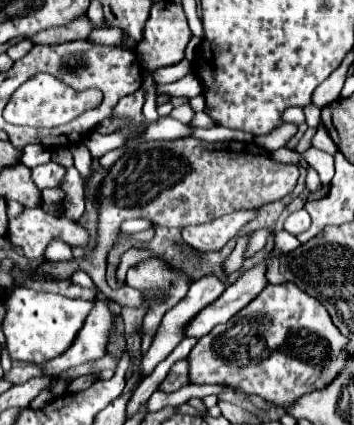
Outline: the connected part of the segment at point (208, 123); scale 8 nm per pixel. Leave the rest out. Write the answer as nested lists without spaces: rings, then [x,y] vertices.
[[[197,96],[193,98],[193,111],[195,113],[191,124],[196,128],[211,128],[215,125],[214,121],[203,112],[202,101],[204,98],[202,96]]]

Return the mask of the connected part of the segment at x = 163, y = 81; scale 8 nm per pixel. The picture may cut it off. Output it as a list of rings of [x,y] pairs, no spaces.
[[[187,59],[175,63],[175,65],[169,65],[169,67],[163,67],[163,69],[157,69],[155,71],[155,81],[159,85],[167,85],[167,83],[175,83],[179,79],[183,79],[187,73],[191,71],[191,63]]]

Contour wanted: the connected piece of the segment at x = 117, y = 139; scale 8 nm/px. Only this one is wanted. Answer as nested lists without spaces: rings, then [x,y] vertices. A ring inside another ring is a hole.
[[[99,131],[91,133],[87,139],[85,139],[85,145],[89,147],[89,153],[93,155],[93,159],[97,161],[101,155],[105,155],[107,151],[113,151],[117,149],[121,143],[125,141],[125,135],[119,133],[111,133],[111,135],[101,135]]]

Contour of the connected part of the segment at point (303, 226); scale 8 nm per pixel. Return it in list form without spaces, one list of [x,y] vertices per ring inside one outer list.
[[[305,209],[291,213],[291,215],[287,217],[287,221],[285,221],[285,229],[287,229],[289,233],[293,233],[293,235],[299,235],[299,233],[307,231],[309,225],[311,225],[311,217],[309,217],[309,213],[307,213]]]

